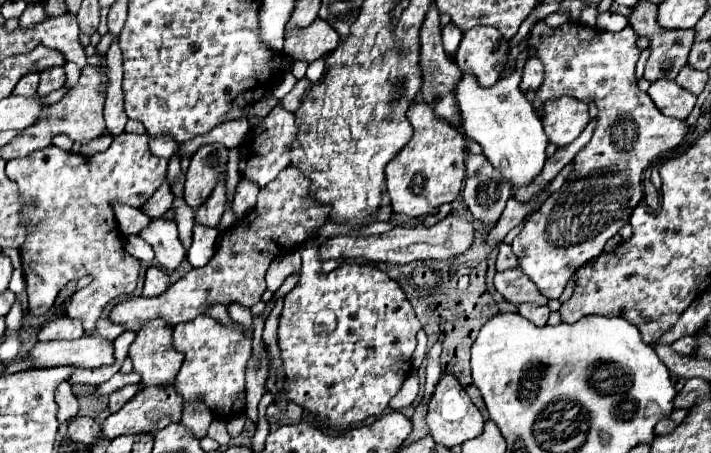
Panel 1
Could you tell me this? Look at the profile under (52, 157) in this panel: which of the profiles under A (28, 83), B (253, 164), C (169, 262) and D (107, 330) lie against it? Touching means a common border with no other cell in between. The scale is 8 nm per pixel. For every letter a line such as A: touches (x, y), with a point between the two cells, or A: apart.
A: apart
B: apart
C: touches (143, 226)
D: touches (95, 325)

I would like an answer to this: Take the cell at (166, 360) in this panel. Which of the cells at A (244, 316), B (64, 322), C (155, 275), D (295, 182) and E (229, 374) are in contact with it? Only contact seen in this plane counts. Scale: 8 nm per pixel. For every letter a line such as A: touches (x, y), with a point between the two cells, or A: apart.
A: apart
B: apart
C: apart
D: touches (156, 319)
E: touches (177, 351)

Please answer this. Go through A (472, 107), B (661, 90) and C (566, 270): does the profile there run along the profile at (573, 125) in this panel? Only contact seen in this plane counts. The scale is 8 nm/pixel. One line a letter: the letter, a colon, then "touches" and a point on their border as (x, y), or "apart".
A: touches (544, 131)
B: apart
C: touches (560, 97)

